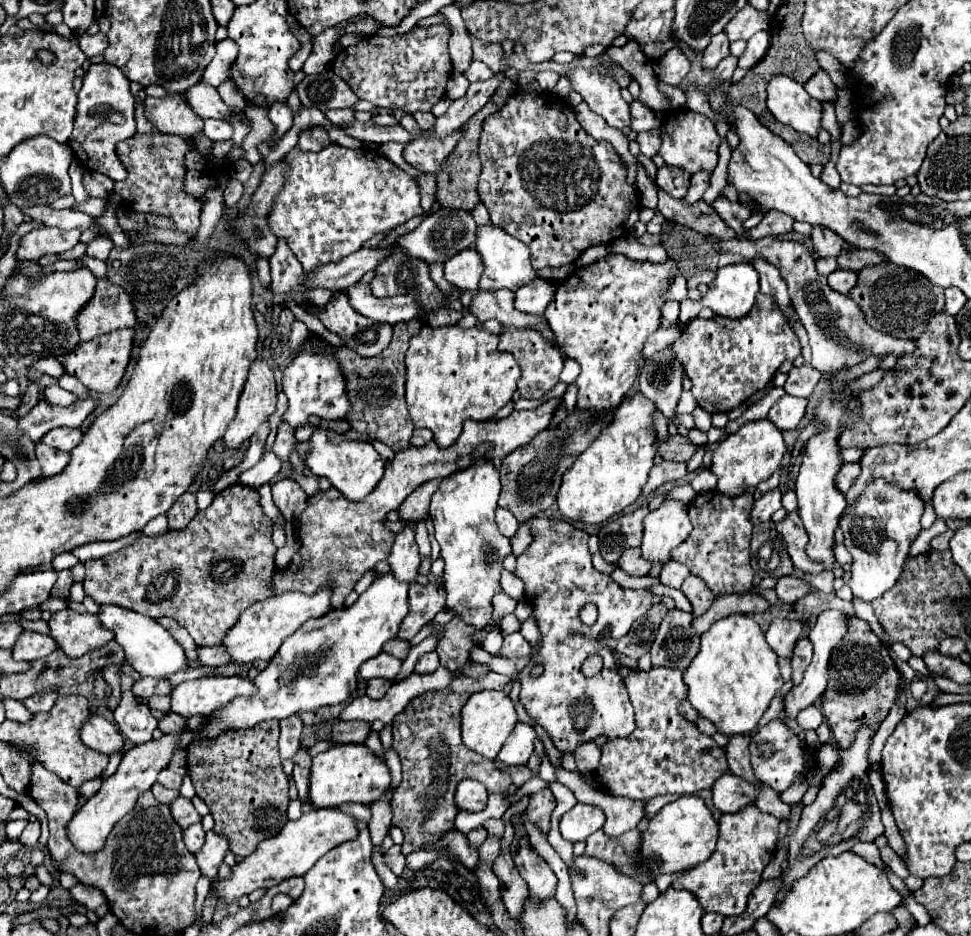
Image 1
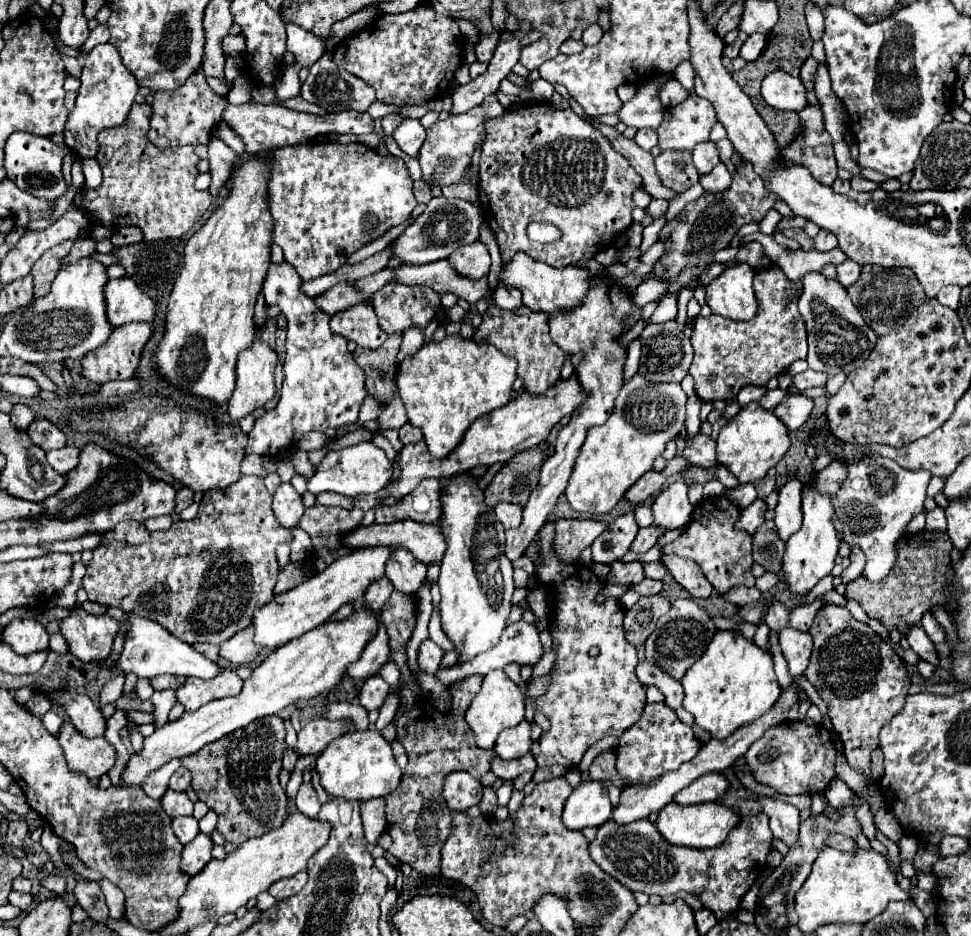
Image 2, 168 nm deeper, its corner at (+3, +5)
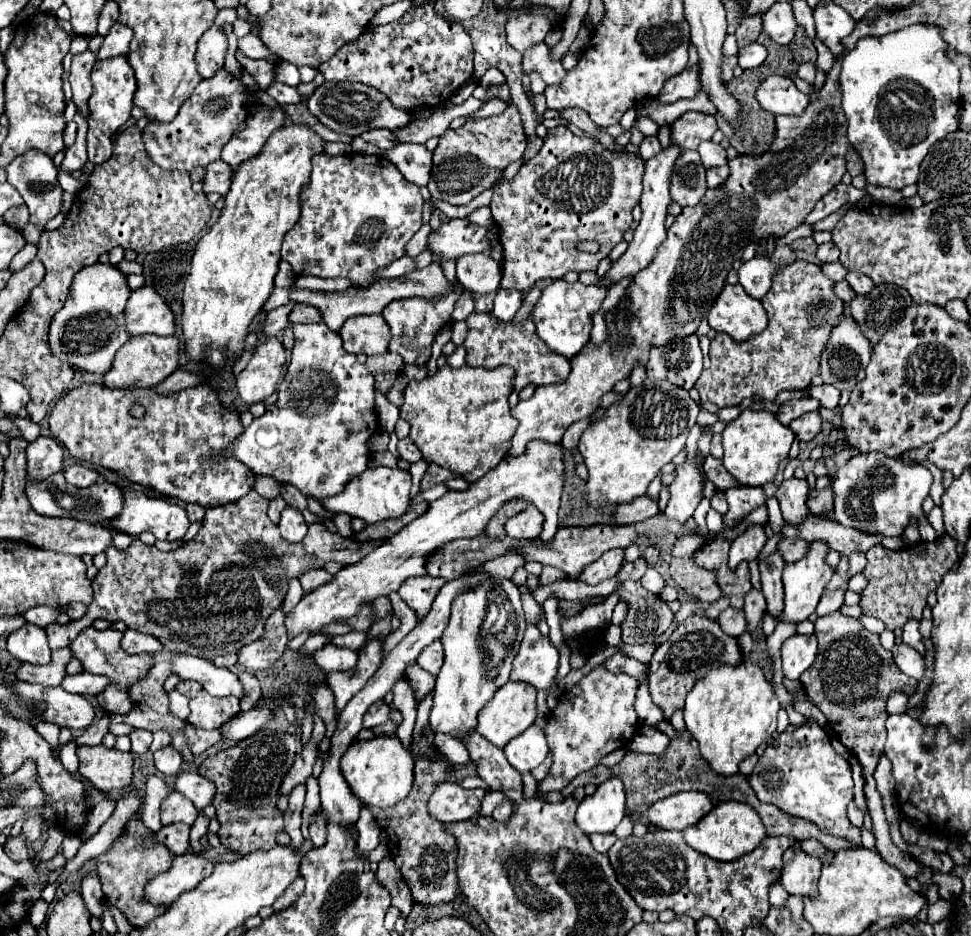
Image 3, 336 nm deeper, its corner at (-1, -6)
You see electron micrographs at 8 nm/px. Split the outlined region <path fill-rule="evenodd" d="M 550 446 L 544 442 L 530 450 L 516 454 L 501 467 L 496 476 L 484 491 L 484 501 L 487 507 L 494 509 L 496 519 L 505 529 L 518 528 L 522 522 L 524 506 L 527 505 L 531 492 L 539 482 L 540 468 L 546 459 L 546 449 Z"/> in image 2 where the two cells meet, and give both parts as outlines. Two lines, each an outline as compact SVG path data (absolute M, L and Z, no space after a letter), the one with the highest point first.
M544 442L507 461L484 491L487 507L494 509L501 502L526 506L539 482L540 468L549 446L549 443Z
M501 502L494 506L496 519L505 529L518 528L522 522L524 507L520 504Z

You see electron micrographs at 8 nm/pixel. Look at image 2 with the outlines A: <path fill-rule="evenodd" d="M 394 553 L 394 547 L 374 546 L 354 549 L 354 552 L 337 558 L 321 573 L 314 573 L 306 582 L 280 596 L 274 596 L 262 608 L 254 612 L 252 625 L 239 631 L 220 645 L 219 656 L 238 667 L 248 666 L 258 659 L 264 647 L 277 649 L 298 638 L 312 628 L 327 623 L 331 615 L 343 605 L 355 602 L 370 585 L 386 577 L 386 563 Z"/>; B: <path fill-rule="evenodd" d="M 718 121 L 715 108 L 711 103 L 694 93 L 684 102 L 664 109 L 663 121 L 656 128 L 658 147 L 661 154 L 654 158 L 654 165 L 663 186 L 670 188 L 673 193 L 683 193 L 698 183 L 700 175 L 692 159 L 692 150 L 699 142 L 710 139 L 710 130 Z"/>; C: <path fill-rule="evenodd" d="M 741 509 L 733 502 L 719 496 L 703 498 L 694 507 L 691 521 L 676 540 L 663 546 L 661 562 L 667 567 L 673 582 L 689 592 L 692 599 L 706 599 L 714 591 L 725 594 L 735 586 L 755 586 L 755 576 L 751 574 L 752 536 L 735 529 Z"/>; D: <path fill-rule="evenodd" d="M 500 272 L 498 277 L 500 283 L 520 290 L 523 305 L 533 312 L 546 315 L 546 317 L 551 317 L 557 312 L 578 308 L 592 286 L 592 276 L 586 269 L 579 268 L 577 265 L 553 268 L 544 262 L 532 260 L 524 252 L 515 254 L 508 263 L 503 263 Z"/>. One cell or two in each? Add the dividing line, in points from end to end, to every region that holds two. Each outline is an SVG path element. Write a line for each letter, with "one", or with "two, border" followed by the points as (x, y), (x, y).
A: two, border (252, 624), (253, 640), (262, 647)
B: two, border (661, 150), (683, 148), (691, 151)
C: two, border (664, 555), (675, 554), (694, 560), (714, 590)
D: one

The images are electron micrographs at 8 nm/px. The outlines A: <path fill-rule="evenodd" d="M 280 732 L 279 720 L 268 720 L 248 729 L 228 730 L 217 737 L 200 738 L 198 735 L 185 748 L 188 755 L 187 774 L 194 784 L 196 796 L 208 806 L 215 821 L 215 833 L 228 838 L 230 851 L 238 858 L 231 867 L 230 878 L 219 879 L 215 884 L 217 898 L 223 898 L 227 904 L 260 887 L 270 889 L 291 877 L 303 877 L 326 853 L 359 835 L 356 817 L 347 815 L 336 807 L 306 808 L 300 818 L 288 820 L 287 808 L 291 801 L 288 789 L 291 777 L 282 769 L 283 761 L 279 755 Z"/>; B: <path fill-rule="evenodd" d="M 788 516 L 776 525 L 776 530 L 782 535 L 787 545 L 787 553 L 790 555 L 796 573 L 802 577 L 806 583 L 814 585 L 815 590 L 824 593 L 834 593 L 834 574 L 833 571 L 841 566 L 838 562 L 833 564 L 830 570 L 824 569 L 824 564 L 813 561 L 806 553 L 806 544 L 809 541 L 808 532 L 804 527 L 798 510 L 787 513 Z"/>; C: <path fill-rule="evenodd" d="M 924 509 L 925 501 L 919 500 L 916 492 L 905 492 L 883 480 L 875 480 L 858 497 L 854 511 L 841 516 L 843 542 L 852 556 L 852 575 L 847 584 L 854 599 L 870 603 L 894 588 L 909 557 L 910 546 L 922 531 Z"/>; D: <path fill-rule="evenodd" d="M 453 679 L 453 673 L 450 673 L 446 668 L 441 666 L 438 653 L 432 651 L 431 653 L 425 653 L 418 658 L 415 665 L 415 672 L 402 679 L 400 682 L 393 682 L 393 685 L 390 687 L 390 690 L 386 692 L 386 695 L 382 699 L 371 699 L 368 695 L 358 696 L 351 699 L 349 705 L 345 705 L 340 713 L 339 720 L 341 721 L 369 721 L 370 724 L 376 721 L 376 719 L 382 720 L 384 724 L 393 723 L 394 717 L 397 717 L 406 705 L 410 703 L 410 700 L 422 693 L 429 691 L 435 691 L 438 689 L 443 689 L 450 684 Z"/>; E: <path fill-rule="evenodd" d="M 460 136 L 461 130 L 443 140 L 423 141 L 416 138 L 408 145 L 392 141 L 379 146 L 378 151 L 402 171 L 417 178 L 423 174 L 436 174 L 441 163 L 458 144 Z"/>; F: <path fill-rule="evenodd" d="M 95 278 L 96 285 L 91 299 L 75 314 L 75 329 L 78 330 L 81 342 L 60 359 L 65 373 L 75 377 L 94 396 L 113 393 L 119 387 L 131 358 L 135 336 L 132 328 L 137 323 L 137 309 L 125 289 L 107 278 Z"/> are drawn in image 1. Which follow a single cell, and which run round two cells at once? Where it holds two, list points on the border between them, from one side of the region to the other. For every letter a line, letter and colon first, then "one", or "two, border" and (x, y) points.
A: two, border (288, 820), (277, 833), (265, 838), (249, 855), (238, 859)
B: two, border (825, 570), (817, 574), (813, 572), (797, 572)
C: one
D: two, border (441, 666), (429, 673), (414, 672)
E: two, border (406, 145), (402, 150), (401, 156), (412, 166), (424, 173)
F: two, border (131, 328), (120, 328), (81, 342)

